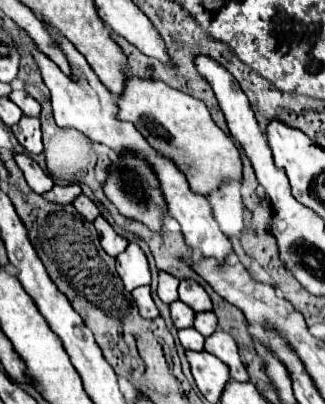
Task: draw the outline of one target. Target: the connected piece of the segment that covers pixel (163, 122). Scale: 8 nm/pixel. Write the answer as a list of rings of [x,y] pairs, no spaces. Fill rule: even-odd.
[[[126,73],[122,95],[118,95],[118,119],[130,121],[144,139],[164,157],[170,157],[176,167],[186,175],[192,191],[208,195],[220,187],[224,179],[242,179],[240,151],[234,141],[212,121],[206,105],[186,93],[172,89],[170,85],[154,79],[142,79]]]

